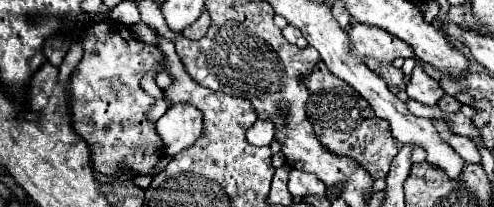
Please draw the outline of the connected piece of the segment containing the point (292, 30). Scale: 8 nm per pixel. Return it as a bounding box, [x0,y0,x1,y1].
[283,25,309,47]

